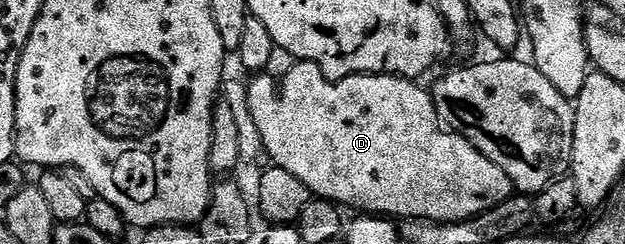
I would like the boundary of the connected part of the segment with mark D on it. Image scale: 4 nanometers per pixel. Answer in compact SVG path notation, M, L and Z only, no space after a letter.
M299 61L288 75L284 75L277 81L267 75L258 75L253 82L249 82L248 103L251 105L252 118L260 131L260 139L263 140L265 156L271 157L273 164L279 169L288 171L288 175L296 175L300 183L310 188L315 198L324 201L333 201L339 206L355 205L358 211L366 215L385 215L390 219L405 219L407 217L419 217L420 219L432 219L433 221L467 221L469 217L480 215L500 203L504 203L515 192L514 184L488 159L475 145L462 134L454 132L449 127L444 127L440 115L434 106L434 98L418 86L419 82L405 77L391 77L388 73L372 73L356 77L346 77L343 81L330 81L323 74L319 65L311 61Z

